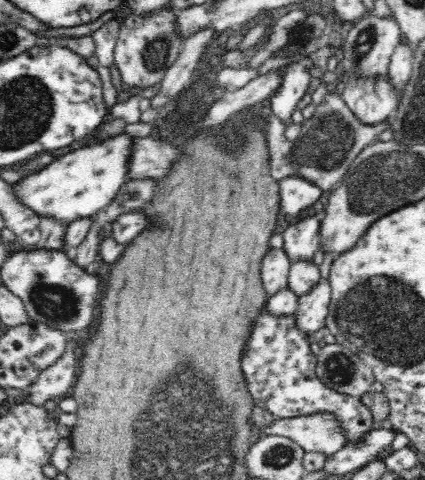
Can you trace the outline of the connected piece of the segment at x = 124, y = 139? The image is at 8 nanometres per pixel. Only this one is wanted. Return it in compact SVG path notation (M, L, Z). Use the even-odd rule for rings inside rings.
M125 134L87 146L54 159L39 172L27 175L14 185L17 201L42 218L51 218L67 227L82 218L94 218L98 212L110 206L116 194L123 188L128 174L128 156L132 140Z

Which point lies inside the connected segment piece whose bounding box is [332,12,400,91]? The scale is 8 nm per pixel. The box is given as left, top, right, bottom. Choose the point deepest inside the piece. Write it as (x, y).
(367, 49)

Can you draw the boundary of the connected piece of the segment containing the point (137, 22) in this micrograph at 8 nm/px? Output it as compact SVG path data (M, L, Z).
M162 8L158 14L152 13L152 16L147 19L140 14L132 14L119 22L114 62L120 71L122 86L125 85L132 93L135 93L160 84L166 70L176 62L183 44L182 38L178 38L173 31L174 10Z

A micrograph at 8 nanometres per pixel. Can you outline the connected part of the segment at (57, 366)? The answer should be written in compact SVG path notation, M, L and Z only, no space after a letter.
M71 349L63 352L52 366L42 370L37 380L27 390L27 402L32 406L44 406L55 396L65 396L74 382L76 356Z

